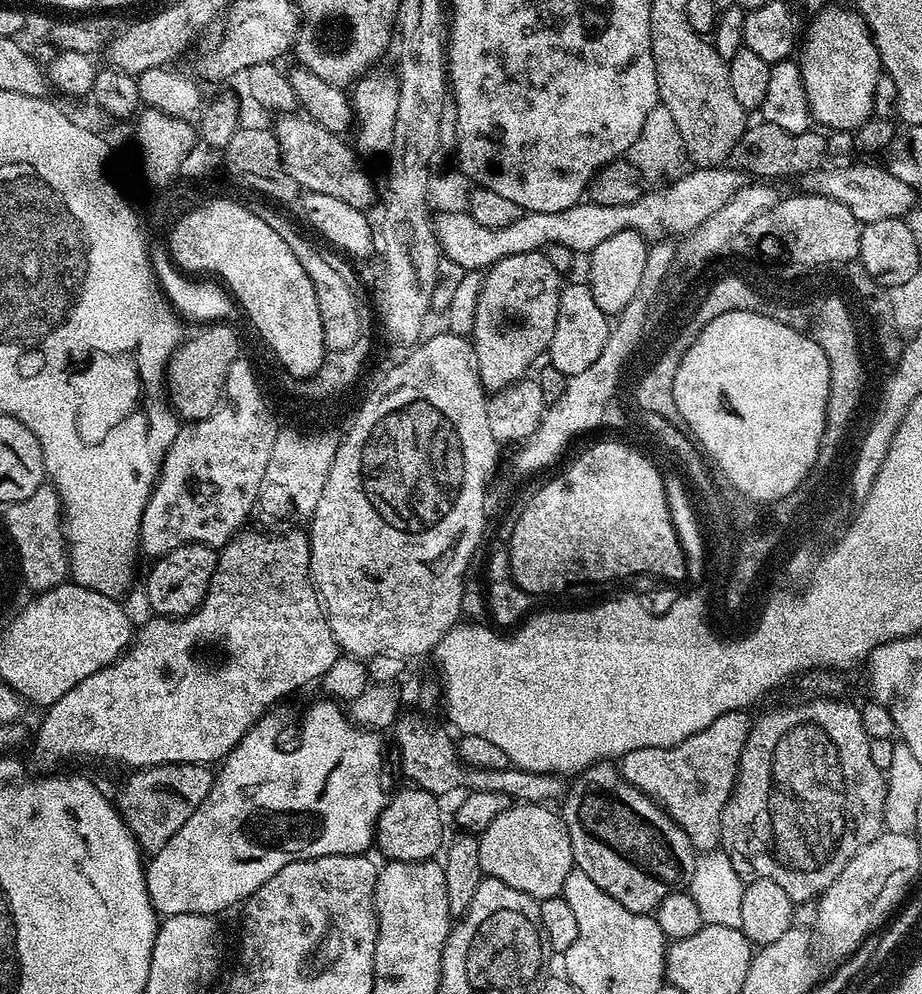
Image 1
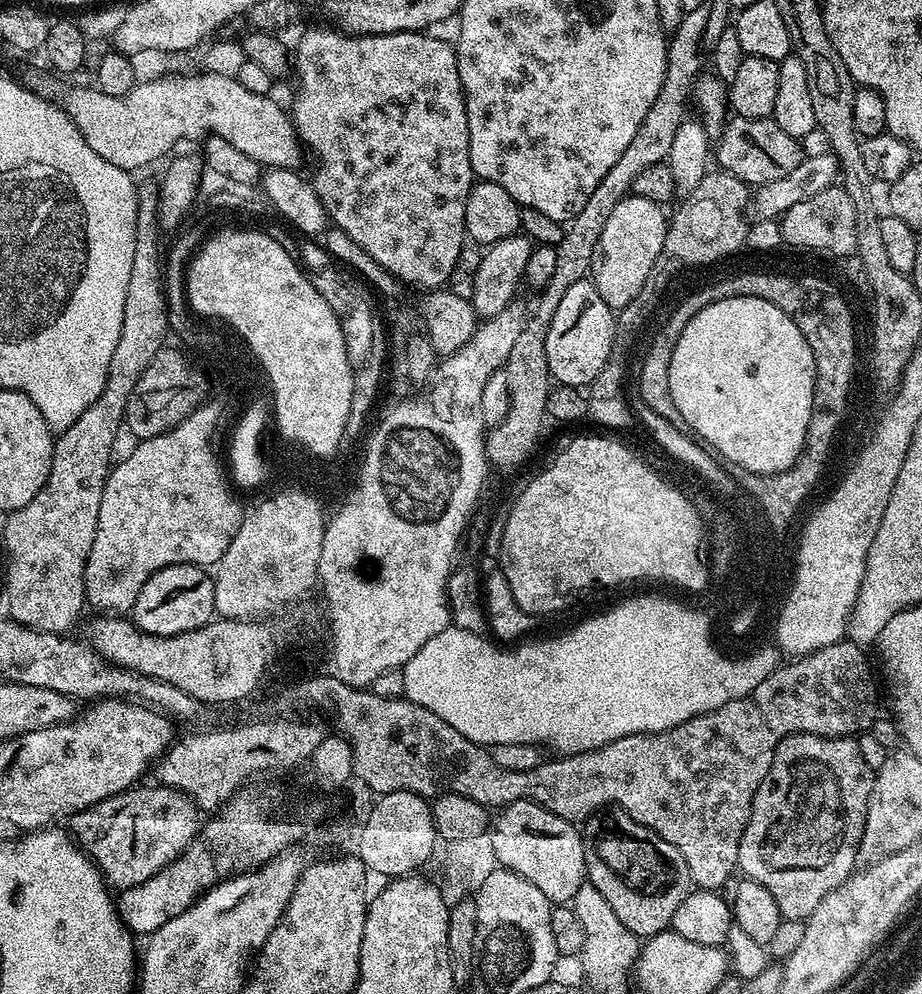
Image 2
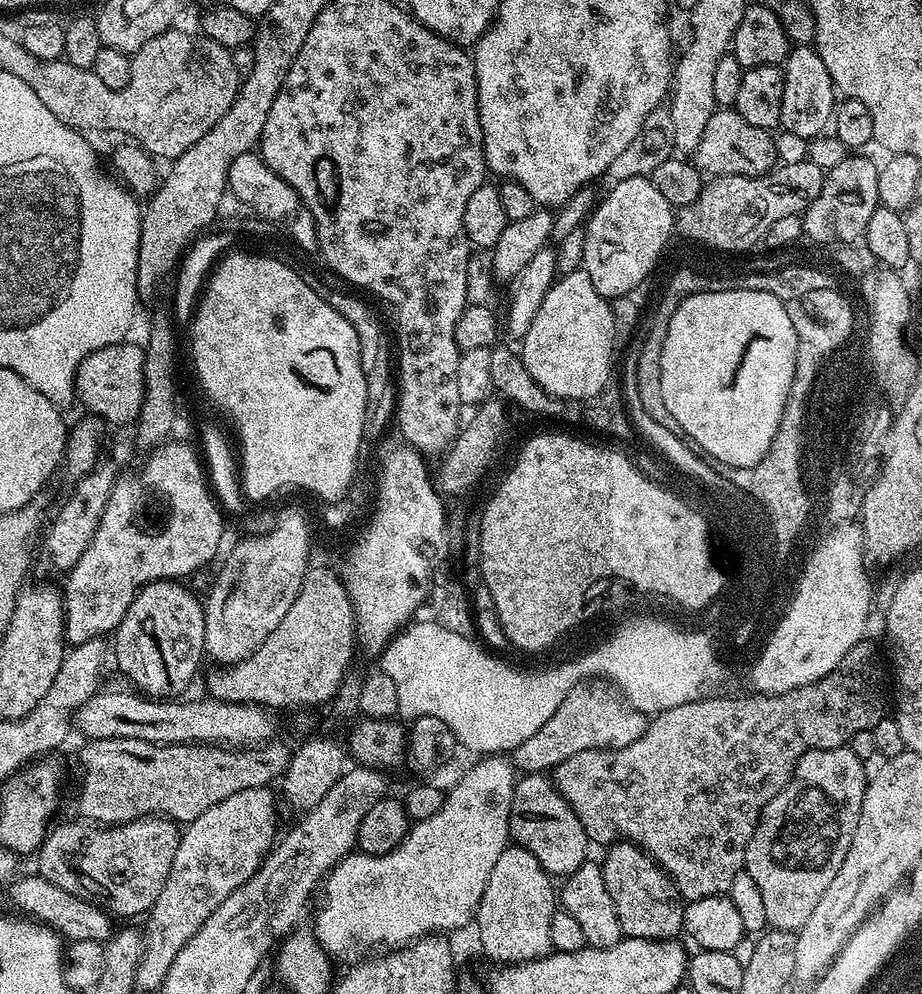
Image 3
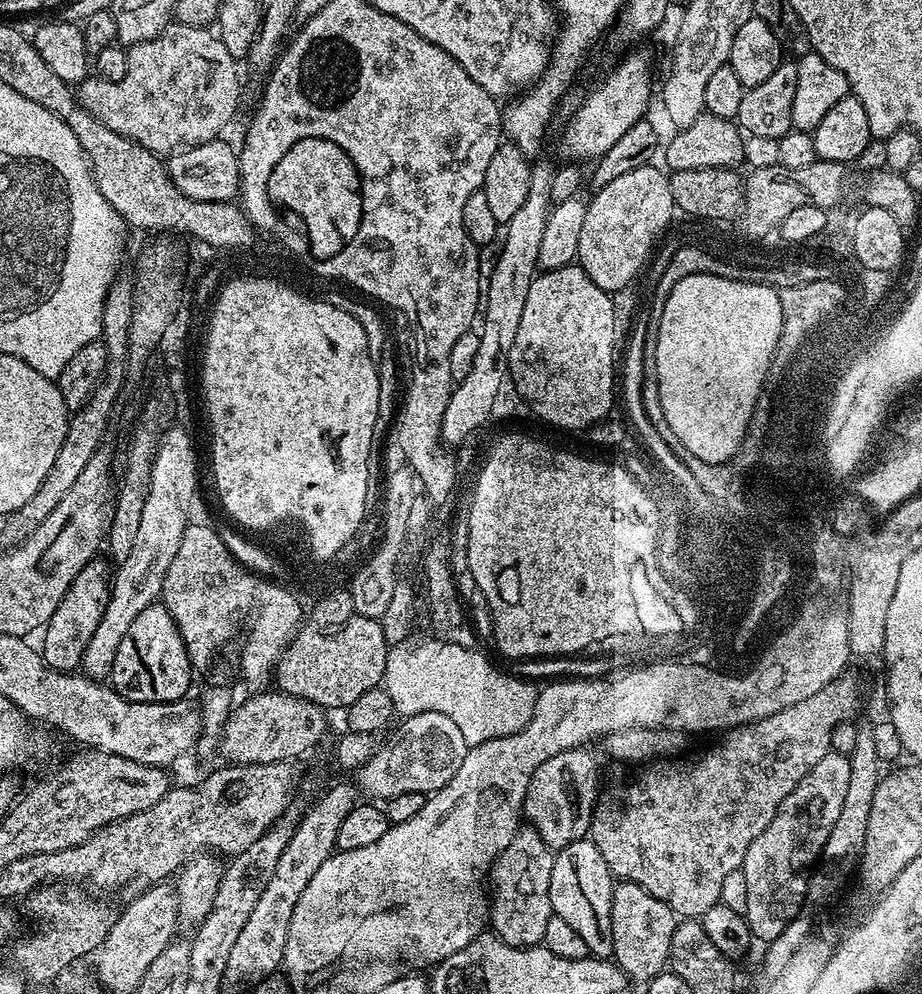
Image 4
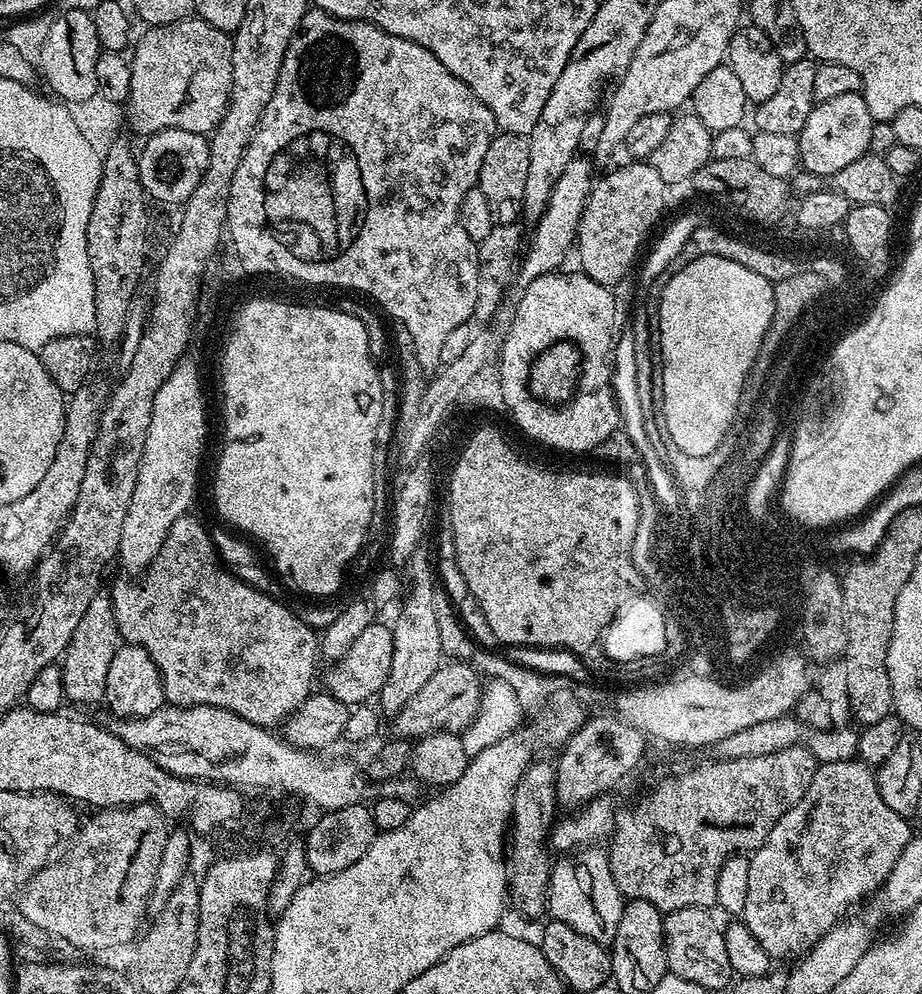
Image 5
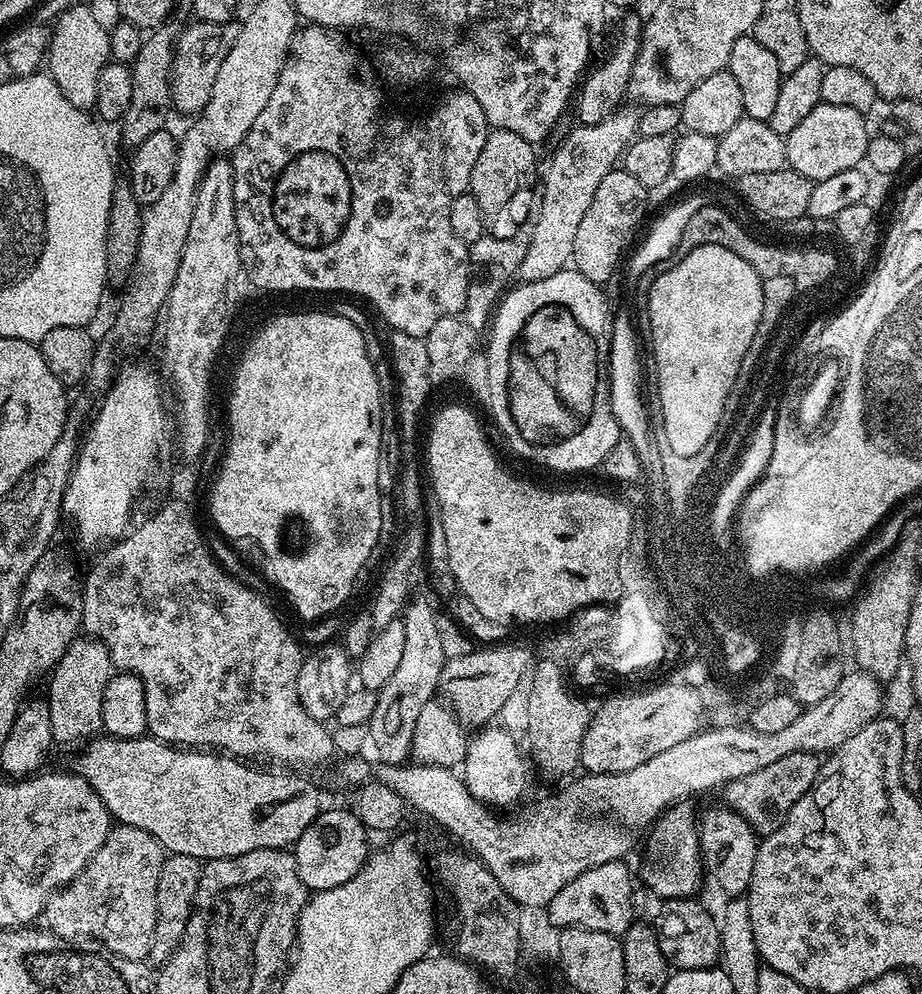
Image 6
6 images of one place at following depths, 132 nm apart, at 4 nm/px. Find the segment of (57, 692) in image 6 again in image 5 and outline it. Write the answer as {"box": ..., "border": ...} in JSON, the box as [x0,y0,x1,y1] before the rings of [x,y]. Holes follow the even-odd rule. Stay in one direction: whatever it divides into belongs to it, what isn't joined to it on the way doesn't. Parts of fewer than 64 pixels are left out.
{"box":[62,586,121,704],"border":[[[102,586],[87,606],[86,614],[78,622],[62,658],[63,693],[70,702],[72,700],[80,704],[92,704],[103,699],[106,674],[109,673],[110,664],[121,642],[117,620],[113,614],[111,591]]]}

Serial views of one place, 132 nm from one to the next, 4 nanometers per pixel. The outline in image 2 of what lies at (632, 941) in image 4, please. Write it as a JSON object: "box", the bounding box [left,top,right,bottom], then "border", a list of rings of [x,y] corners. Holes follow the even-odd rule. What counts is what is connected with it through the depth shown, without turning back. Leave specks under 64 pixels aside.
{"box":[582,806,693,938],"border":[[[615,806],[602,808],[583,821],[582,835],[584,838],[584,874],[587,883],[592,884],[594,890],[598,890],[598,894],[602,894],[602,898],[606,898],[610,910],[614,910],[614,914],[618,914],[618,922],[622,922],[622,926],[626,926],[626,930],[630,930],[638,938],[647,938],[659,932],[669,931],[674,918],[674,910],[678,910],[678,906],[682,906],[682,898],[686,898],[693,887],[692,875],[686,866],[686,858],[682,858],[682,854],[678,854],[678,846],[670,846],[670,842],[666,842],[658,834],[654,834],[654,830],[650,830],[642,822],[630,818],[630,814],[626,814],[622,809]]]}

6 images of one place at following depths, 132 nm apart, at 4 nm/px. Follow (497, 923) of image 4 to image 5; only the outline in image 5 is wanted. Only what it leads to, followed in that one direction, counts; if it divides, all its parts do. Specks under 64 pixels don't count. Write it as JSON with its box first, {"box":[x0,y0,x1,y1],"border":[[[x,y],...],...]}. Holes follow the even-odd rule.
{"box":[508,759,558,916],"border":[[[537,759],[528,767],[518,786],[510,821],[510,871],[508,874],[510,900],[511,903],[516,903],[528,916],[536,916],[539,912],[543,913],[548,902],[548,883],[552,877],[554,863],[553,857],[548,857],[548,852],[550,853],[550,833],[554,827],[554,821],[557,819],[556,808],[558,809],[555,767],[551,763],[547,764],[546,761]]]}

